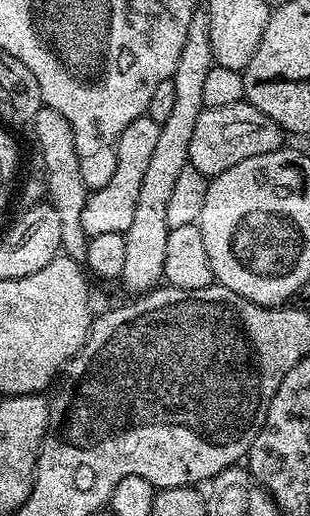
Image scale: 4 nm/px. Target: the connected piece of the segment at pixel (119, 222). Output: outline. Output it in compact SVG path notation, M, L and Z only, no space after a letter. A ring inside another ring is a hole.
M145 115L134 119L134 123L130 123L130 127L122 131L122 135L118 135L114 146L116 166L113 167L112 174L105 179L104 185L98 186L97 189L95 186L89 192L86 207L82 207L82 231L88 238L110 233L124 234L130 227L142 188L142 178L155 150L159 130L160 125Z

